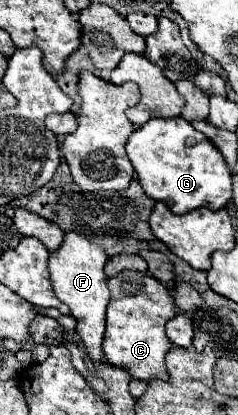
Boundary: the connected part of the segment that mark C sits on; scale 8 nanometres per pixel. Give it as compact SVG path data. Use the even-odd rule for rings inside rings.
M121 271L109 279L111 299L107 305L107 329L103 339L103 353L107 363L125 369L133 379L167 381L165 353L171 341L165 335L165 323L175 315L175 303L169 291L151 275L139 271Z

